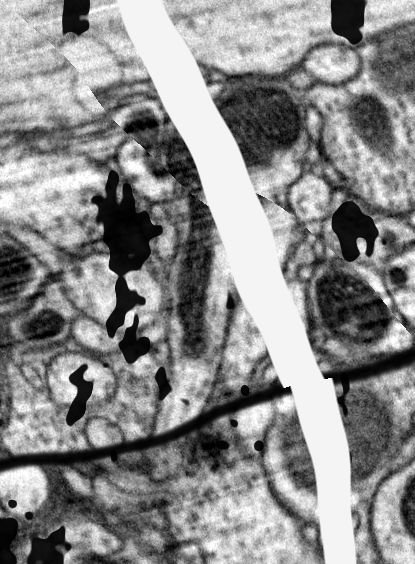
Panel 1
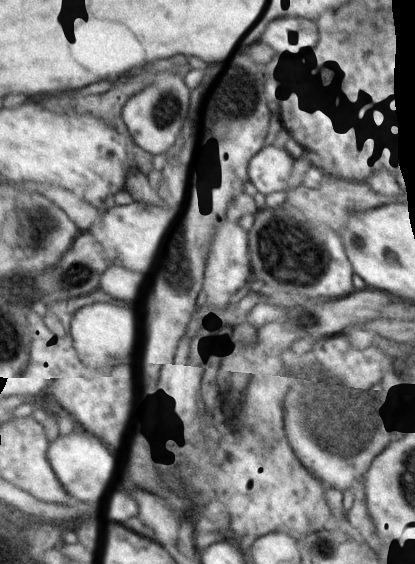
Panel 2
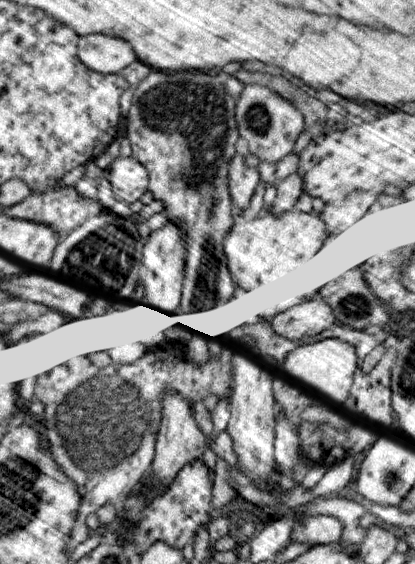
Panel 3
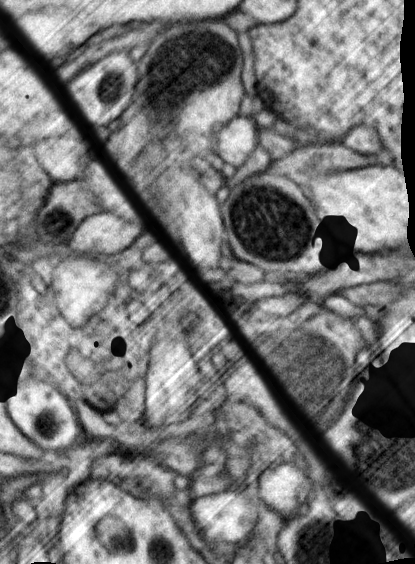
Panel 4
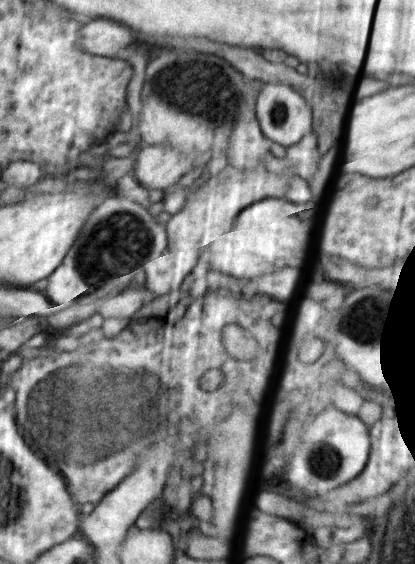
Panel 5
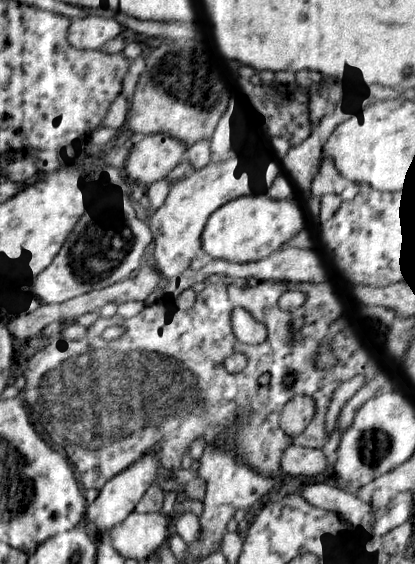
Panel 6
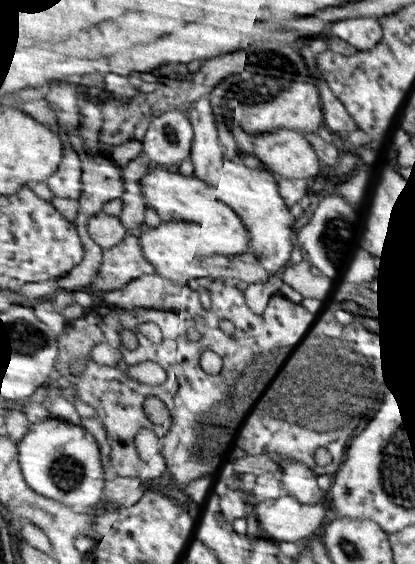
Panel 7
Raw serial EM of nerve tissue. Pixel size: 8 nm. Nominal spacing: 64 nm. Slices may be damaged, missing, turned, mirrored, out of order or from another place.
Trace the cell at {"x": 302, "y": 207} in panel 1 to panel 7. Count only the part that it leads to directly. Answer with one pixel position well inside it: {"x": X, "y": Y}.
{"x": 289, "y": 156}

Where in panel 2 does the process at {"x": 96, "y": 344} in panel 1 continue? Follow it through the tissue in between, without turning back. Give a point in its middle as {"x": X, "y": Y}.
{"x": 125, "y": 285}

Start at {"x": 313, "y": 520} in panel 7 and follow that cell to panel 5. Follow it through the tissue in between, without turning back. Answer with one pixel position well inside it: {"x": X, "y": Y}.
{"x": 146, "y": 554}

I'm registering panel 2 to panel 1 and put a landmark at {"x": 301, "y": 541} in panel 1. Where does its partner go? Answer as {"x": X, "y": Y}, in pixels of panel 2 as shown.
{"x": 327, "y": 503}

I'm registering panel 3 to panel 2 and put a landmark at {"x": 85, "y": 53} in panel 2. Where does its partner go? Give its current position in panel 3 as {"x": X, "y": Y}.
{"x": 343, "y": 65}

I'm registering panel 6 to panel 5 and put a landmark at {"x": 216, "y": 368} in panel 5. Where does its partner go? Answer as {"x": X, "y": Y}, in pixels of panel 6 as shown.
{"x": 225, "y": 351}

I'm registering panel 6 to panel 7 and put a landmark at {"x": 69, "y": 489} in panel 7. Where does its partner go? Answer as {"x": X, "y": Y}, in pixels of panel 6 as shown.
{"x": 367, "y": 461}

